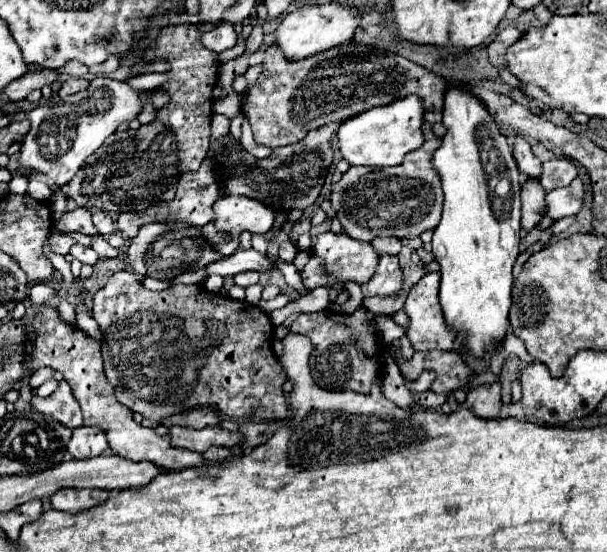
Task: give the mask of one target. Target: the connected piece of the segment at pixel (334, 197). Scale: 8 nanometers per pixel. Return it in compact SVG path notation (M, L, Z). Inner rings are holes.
M423 124L423 146L409 152L399 166L371 168L351 166L331 190L331 206L343 226L343 232L355 240L371 242L377 236L417 238L425 230L433 230L441 218L443 192L439 176L431 170L431 154L439 146L439 138L433 136L431 124Z

